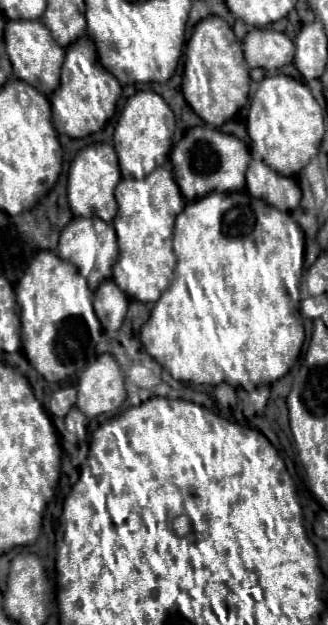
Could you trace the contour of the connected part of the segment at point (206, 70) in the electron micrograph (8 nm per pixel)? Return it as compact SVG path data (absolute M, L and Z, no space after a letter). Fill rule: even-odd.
M207 17L195 25L195 31L185 47L183 95L191 109L209 125L221 127L231 119L249 97L249 71L243 61L243 51L233 29L221 17Z

